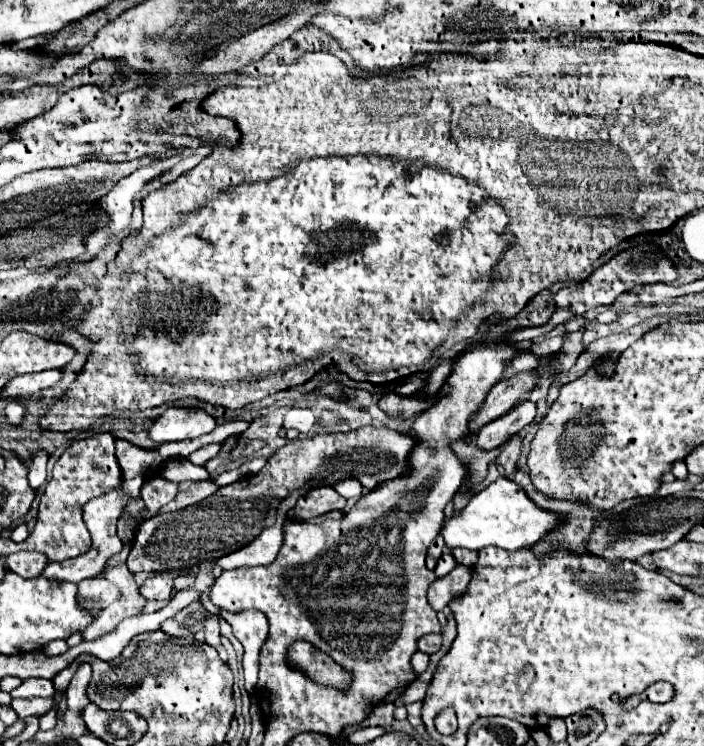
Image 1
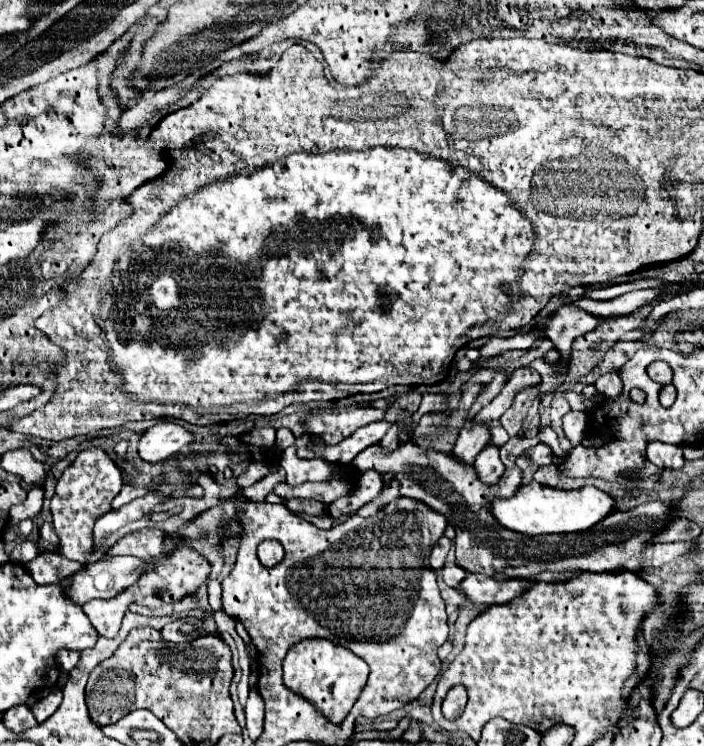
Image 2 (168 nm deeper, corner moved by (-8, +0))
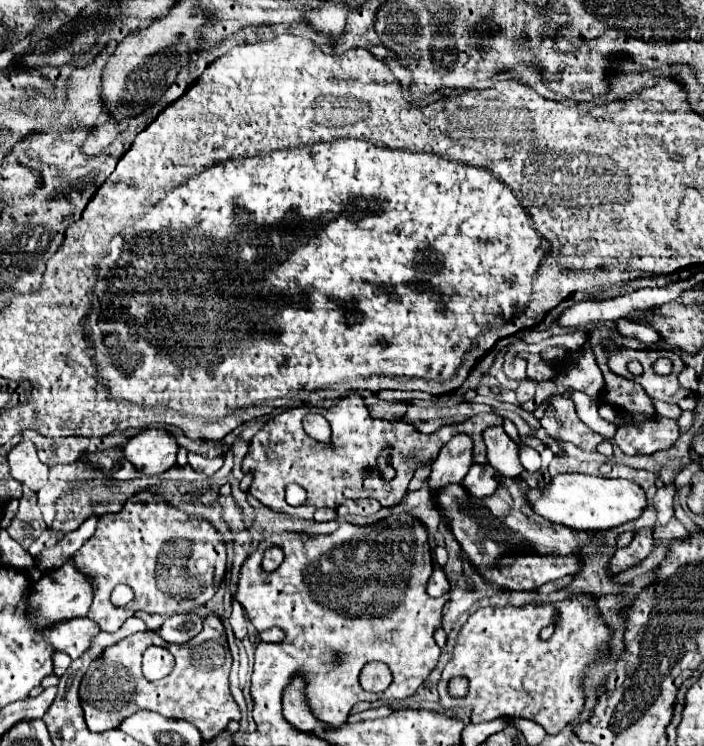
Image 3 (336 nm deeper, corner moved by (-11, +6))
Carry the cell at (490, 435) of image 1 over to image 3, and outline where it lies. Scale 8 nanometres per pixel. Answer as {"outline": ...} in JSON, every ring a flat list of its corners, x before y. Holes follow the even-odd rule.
{"outline":[[487,462,487,466,473,464,469,474,463,478,463,486,467,488,469,494,481,498,481,496,489,496,497,490,499,478,501,478,501,474,489,462]]}

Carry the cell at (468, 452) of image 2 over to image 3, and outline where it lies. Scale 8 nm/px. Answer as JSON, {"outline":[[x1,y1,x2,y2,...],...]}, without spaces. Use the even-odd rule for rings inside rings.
{"outline":[[455,434,439,452,431,466,429,488,435,494,451,482,461,482,473,464,473,440,467,434]]}

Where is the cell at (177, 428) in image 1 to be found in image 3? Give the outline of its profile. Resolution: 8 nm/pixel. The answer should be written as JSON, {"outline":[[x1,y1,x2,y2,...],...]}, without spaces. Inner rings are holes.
{"outline":[[147,428,127,442,125,458,147,476,155,476,175,466,177,450,175,436,163,428]]}

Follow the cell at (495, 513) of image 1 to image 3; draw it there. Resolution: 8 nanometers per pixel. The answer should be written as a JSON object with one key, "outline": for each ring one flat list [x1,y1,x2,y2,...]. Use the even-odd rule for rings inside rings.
{"outline":[[557,474,547,484,531,490,533,512,547,518,549,522,563,524,575,530,609,530,623,522,639,518,645,508,645,492,631,480,603,478,589,474]]}

